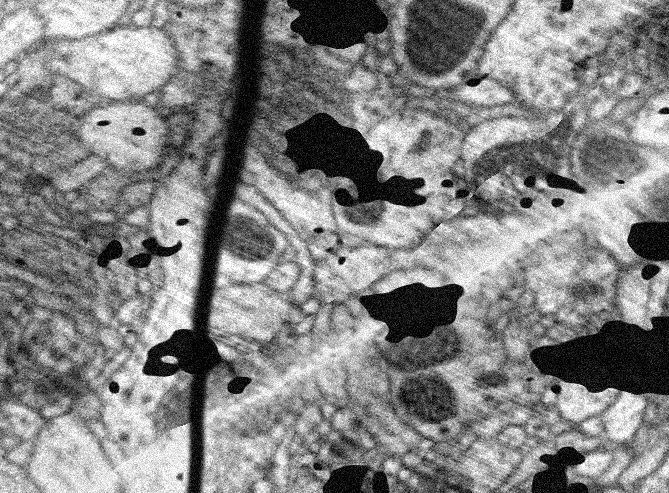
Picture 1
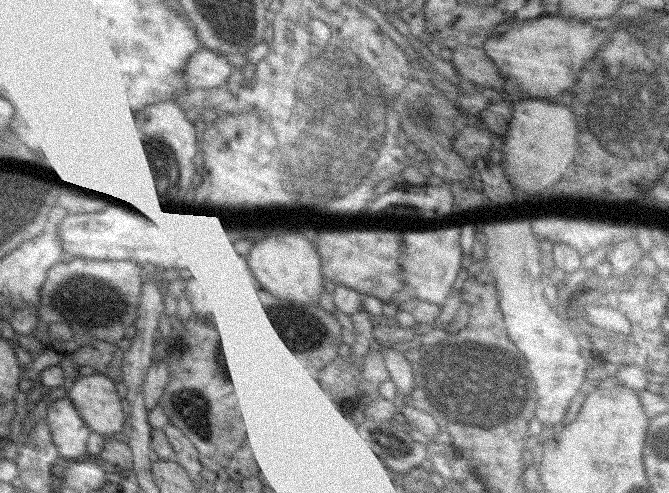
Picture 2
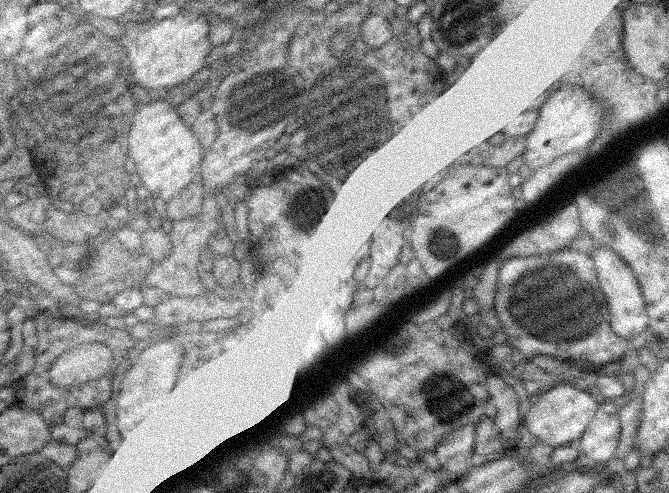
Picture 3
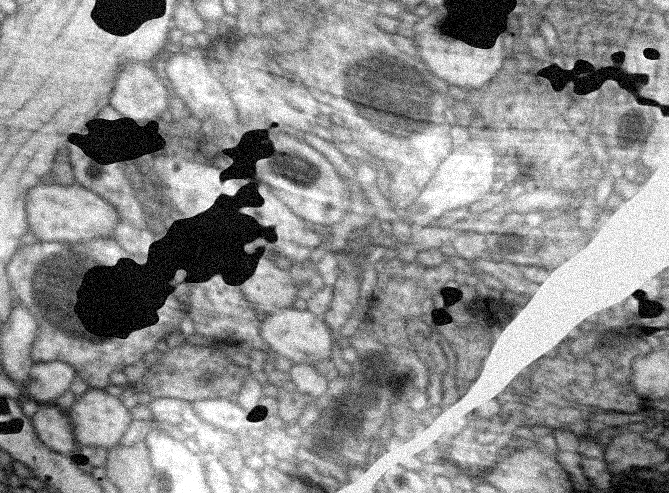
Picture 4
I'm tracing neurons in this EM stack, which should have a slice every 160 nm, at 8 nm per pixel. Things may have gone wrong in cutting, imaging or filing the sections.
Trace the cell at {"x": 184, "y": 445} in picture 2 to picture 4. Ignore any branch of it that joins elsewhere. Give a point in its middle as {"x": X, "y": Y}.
{"x": 223, "y": 413}

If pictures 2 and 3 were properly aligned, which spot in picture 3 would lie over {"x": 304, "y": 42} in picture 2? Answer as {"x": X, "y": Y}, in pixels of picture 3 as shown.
{"x": 383, "y": 37}

